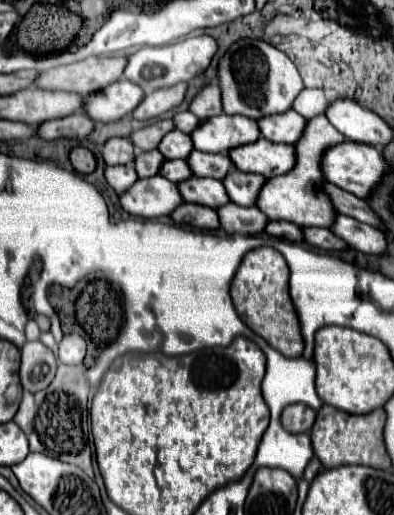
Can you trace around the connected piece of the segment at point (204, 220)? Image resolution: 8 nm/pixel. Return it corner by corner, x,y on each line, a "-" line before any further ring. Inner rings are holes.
182,203
182,207
176,207
170,213
170,219
178,225
190,225
198,229
216,229
220,227
218,215
214,209
196,205
196,203

